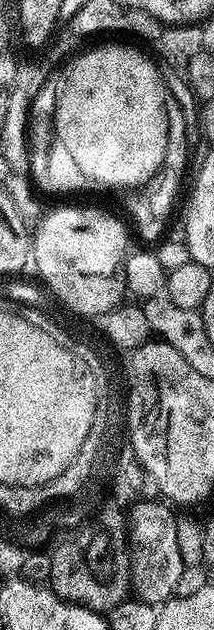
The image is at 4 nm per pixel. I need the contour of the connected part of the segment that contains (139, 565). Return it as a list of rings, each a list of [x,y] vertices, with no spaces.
[[[158,499],[141,500],[131,504],[128,509],[130,584],[137,600],[147,601],[155,607],[161,606],[177,594],[180,575],[184,572],[177,543],[179,518],[173,511],[175,512],[169,504]]]

